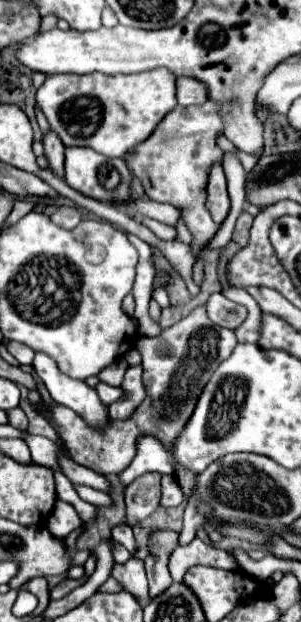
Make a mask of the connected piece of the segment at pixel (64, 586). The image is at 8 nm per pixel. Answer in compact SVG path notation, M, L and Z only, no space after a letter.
M83 576L83 578L79 578L79 580L71 580L71 578L63 578L55 588L51 588L51 592L49 592L49 596L51 596L51 600L59 600L59 598L63 598L63 596L67 596L71 590L75 590L75 588L79 588L79 586L83 586L87 582L87 576Z

